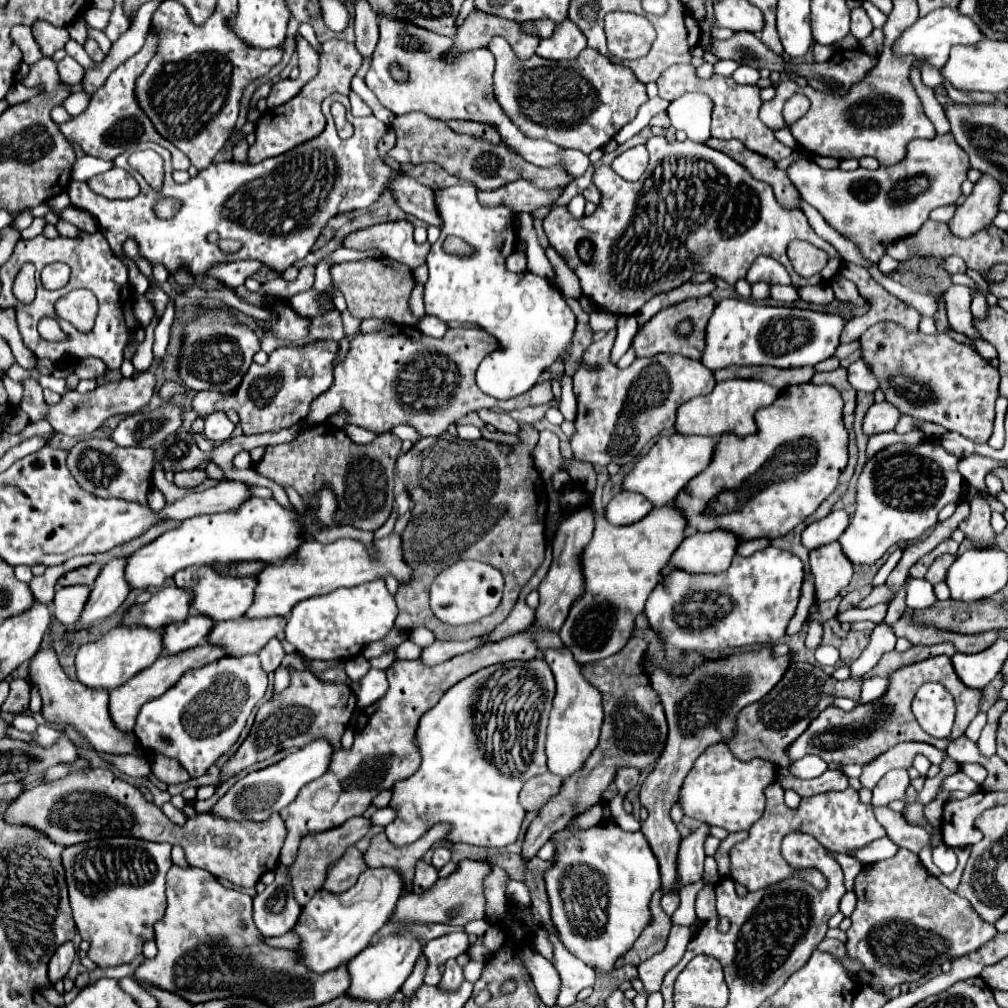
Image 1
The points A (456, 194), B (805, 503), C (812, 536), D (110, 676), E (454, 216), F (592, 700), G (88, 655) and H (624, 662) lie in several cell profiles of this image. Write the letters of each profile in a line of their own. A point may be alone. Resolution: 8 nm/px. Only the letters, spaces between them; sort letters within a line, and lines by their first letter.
A E
B
C
D G
F
H

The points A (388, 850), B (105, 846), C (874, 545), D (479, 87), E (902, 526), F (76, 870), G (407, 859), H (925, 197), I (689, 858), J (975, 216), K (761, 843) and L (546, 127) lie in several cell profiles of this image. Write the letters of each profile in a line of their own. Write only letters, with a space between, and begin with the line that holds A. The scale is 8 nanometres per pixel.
A G
B F
C E
D
H
I
J
K
L

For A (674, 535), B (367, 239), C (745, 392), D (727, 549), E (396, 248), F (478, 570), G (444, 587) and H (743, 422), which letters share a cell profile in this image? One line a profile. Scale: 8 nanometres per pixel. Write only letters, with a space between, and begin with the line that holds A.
A
B E
C H
D
F G

